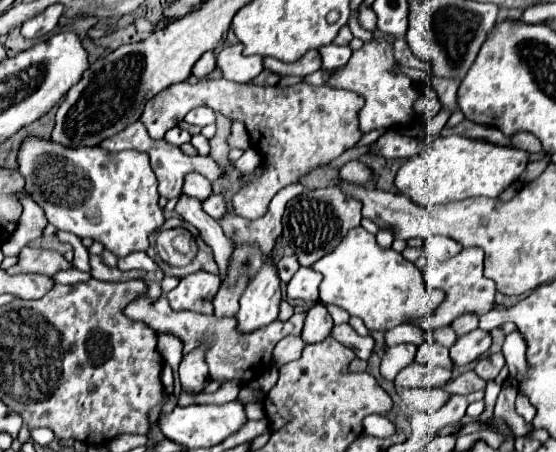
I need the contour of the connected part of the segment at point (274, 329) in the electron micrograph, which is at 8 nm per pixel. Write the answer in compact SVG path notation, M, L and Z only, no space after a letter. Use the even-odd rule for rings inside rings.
M164 294L158 298L156 304L152 304L148 300L148 296L142 296L140 300L134 300L126 308L126 316L146 322L158 334L172 334L172 336L180 338L182 344L184 344L182 354L188 354L194 348L200 348L204 344L206 346L204 360L206 360L206 364L210 368L210 376L212 376L212 380L218 380L220 384L224 384L226 380L236 380L240 384L248 384L252 380L256 380L262 372L266 372L270 368L274 346L284 336L290 336L290 334L300 336L302 320L304 320L304 312L300 312L300 314L294 314L286 322L276 320L274 324L268 324L266 328L258 328L258 332L242 334L242 332L238 332L236 318L204 316L204 314L198 314L198 312L176 312L176 310L170 308L170 304L168 304Z

